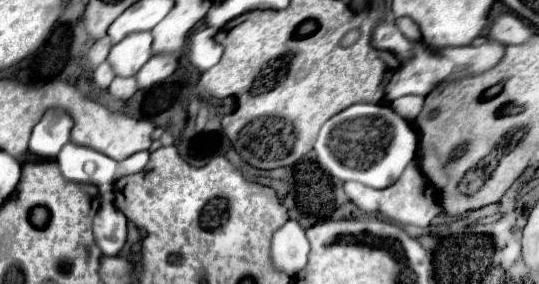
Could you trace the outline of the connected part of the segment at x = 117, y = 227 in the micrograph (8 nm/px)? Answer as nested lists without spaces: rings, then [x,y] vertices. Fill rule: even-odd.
[[[114,192],[101,195],[99,212],[93,222],[95,242],[99,244],[103,256],[117,256],[127,240],[127,218],[114,204]]]

